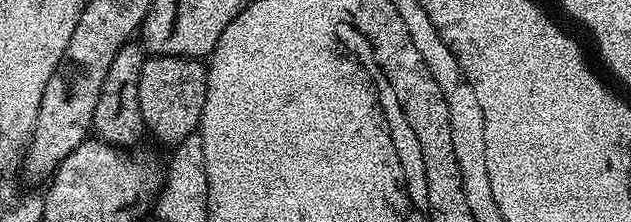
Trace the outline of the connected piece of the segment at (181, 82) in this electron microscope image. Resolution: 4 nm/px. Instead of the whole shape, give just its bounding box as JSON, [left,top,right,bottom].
[141,56,207,146]

